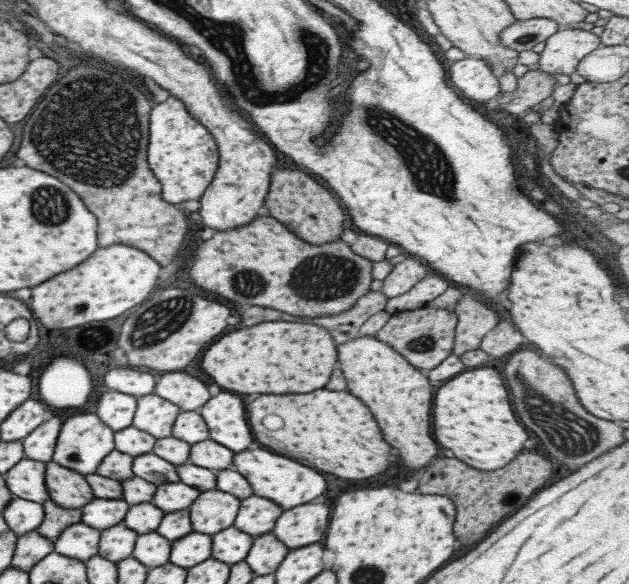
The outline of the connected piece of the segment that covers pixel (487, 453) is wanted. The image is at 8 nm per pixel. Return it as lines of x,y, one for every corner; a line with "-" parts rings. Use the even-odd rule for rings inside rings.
492,364
475,367
474,369
466,369
464,372
456,375
456,378
452,378
450,382
446,382
446,384
436,392
436,396
434,396
434,408
432,408
432,414
434,414
432,426
434,426
434,438
436,438
436,442
442,444
444,448
452,450
458,460
462,460
462,462
466,462
466,464
470,464
472,468
478,468
478,470
498,470
498,468
506,466
514,456
518,456
518,452
524,448
524,442
528,440
526,428
524,428
524,426
516,420
516,416
514,416
514,410
512,410
512,404
510,404
510,398
508,398
508,390
506,390
506,386
504,386
500,374
498,374
494,368
488,368
488,366
492,366

